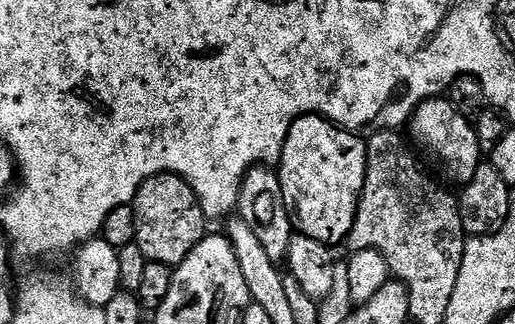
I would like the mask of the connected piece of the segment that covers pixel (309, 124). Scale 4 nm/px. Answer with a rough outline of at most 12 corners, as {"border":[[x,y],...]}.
{"border":[[294,120],[279,173],[296,233],[348,239],[365,183],[360,133]]}

